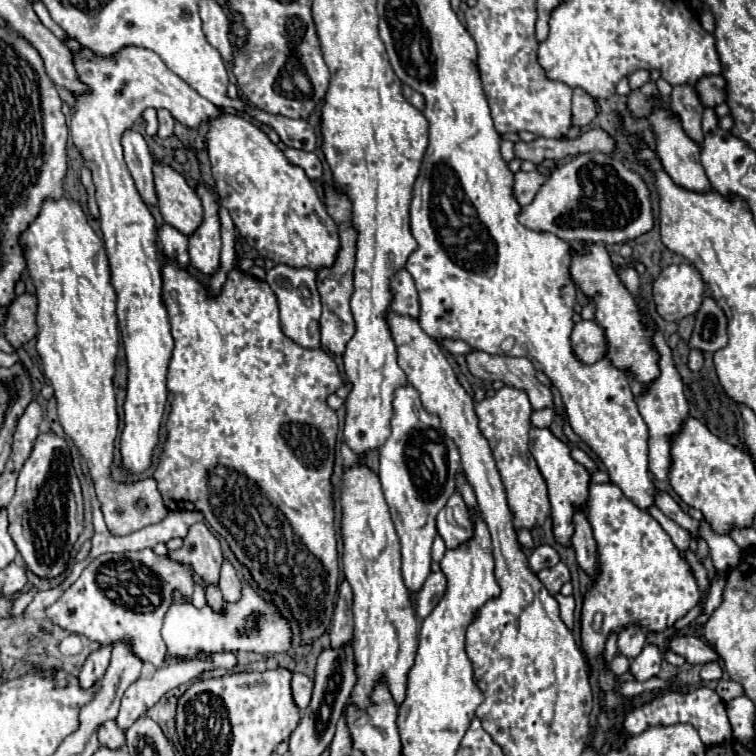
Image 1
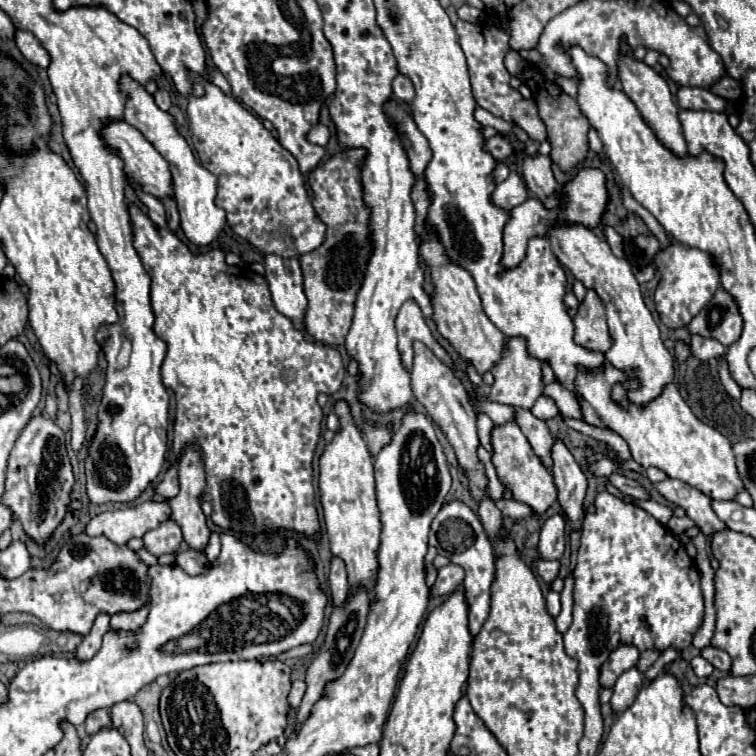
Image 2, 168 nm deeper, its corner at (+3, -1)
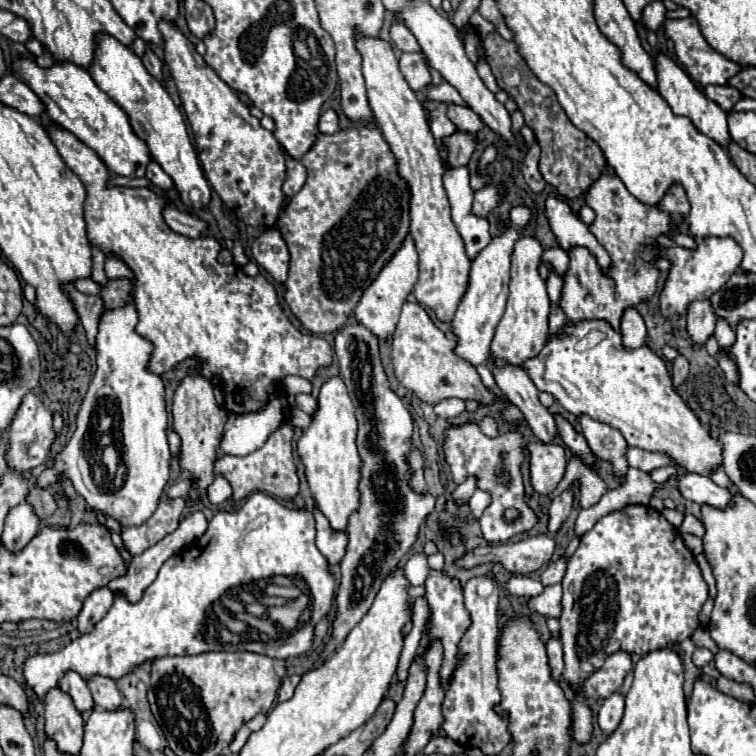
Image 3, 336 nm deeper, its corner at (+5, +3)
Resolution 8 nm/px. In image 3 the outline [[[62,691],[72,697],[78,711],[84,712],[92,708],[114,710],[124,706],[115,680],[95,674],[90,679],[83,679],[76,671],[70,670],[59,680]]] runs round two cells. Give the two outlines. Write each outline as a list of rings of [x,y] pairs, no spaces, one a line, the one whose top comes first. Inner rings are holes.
[[[70,670],[64,673],[59,680],[59,686],[62,691],[72,697],[78,711],[84,712],[95,708],[90,689],[88,689],[87,680],[83,679],[76,671]]]
[[[95,674],[87,680],[88,689],[92,695],[95,708],[103,710],[114,710],[124,706],[124,699],[121,697],[115,680],[110,677]]]

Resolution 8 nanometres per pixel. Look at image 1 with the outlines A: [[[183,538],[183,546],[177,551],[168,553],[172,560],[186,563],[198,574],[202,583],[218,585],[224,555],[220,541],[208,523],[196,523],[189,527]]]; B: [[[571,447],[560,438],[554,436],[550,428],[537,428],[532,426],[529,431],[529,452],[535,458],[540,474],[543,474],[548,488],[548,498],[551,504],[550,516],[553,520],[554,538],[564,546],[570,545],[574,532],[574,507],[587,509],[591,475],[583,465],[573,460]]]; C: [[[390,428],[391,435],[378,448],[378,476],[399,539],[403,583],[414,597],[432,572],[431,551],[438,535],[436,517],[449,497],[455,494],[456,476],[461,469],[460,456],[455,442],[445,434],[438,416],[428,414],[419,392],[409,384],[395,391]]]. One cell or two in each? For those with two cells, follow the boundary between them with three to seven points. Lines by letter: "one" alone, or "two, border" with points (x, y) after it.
A: one
B: one
C: one

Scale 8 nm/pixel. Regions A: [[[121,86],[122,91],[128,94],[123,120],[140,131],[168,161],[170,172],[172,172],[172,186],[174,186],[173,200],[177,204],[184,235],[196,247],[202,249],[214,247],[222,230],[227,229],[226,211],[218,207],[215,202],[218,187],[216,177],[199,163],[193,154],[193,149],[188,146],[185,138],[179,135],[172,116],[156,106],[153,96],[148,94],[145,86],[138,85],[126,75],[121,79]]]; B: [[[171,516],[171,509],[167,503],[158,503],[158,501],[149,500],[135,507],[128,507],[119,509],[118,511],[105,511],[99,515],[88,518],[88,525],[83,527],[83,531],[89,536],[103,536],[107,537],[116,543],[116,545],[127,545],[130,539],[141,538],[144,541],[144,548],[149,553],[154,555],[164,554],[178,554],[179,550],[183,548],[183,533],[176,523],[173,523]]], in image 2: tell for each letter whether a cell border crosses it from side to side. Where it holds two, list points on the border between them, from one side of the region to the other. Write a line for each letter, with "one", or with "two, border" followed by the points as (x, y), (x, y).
A: one
B: two, border (169, 519), (162, 522), (156, 528), (149, 530), (141, 538)

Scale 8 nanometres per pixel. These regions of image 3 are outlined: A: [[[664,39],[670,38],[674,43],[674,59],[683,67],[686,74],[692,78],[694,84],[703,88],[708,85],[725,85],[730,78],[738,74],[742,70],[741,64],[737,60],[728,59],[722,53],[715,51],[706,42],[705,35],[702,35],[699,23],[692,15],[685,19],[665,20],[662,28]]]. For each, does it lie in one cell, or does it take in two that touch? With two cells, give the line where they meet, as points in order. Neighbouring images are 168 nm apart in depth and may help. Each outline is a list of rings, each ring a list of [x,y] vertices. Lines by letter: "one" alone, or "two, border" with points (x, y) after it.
A: one

